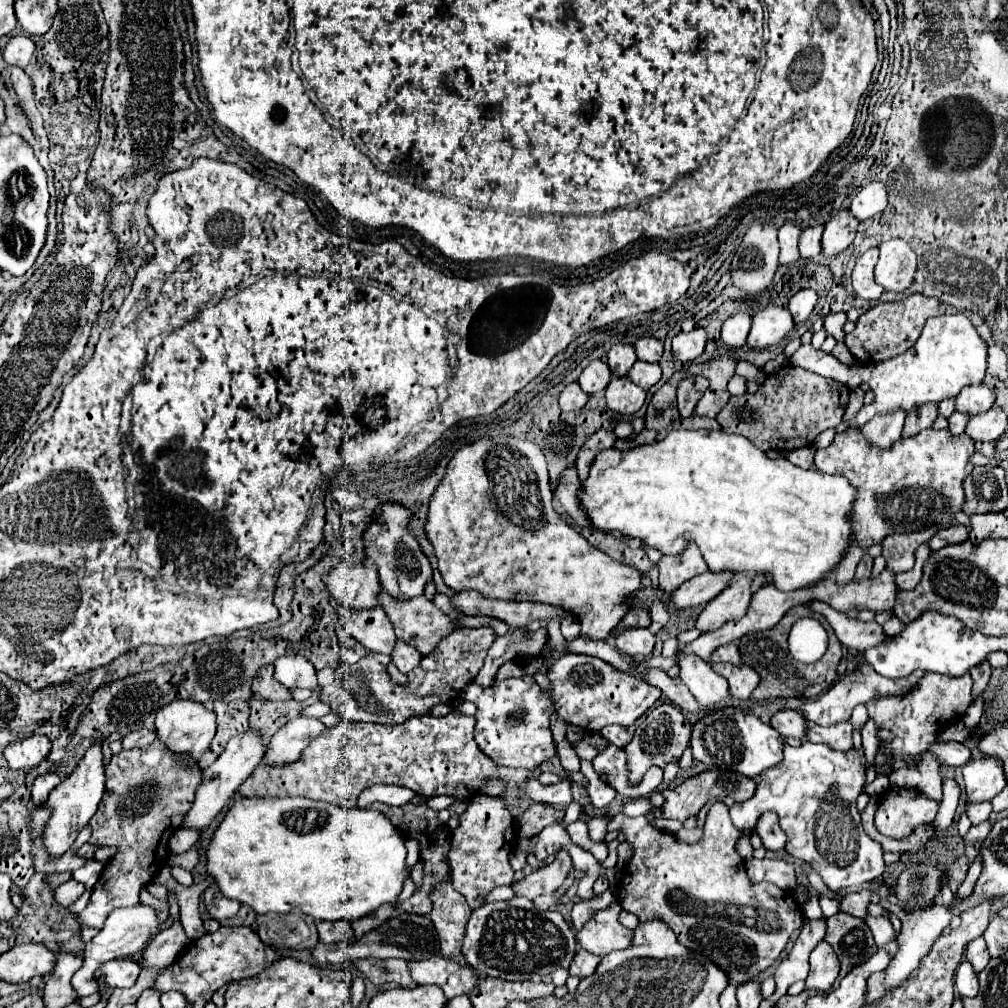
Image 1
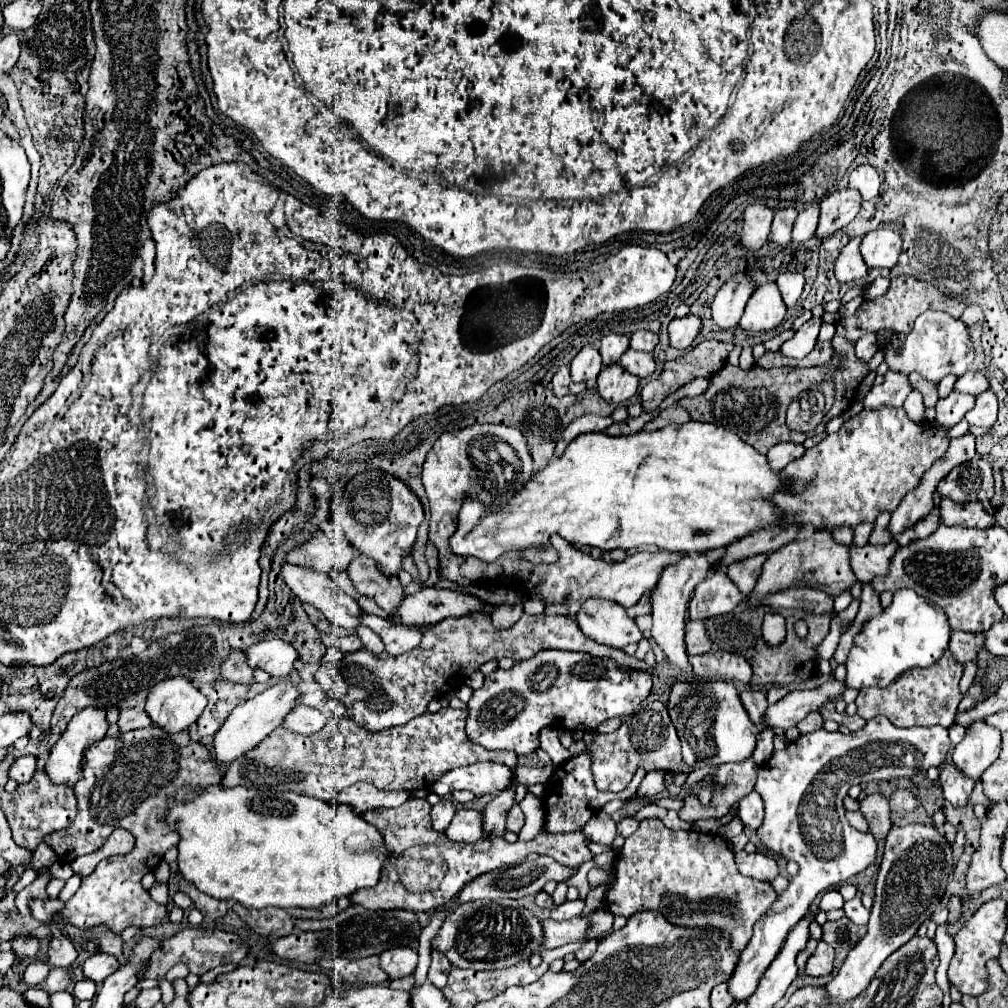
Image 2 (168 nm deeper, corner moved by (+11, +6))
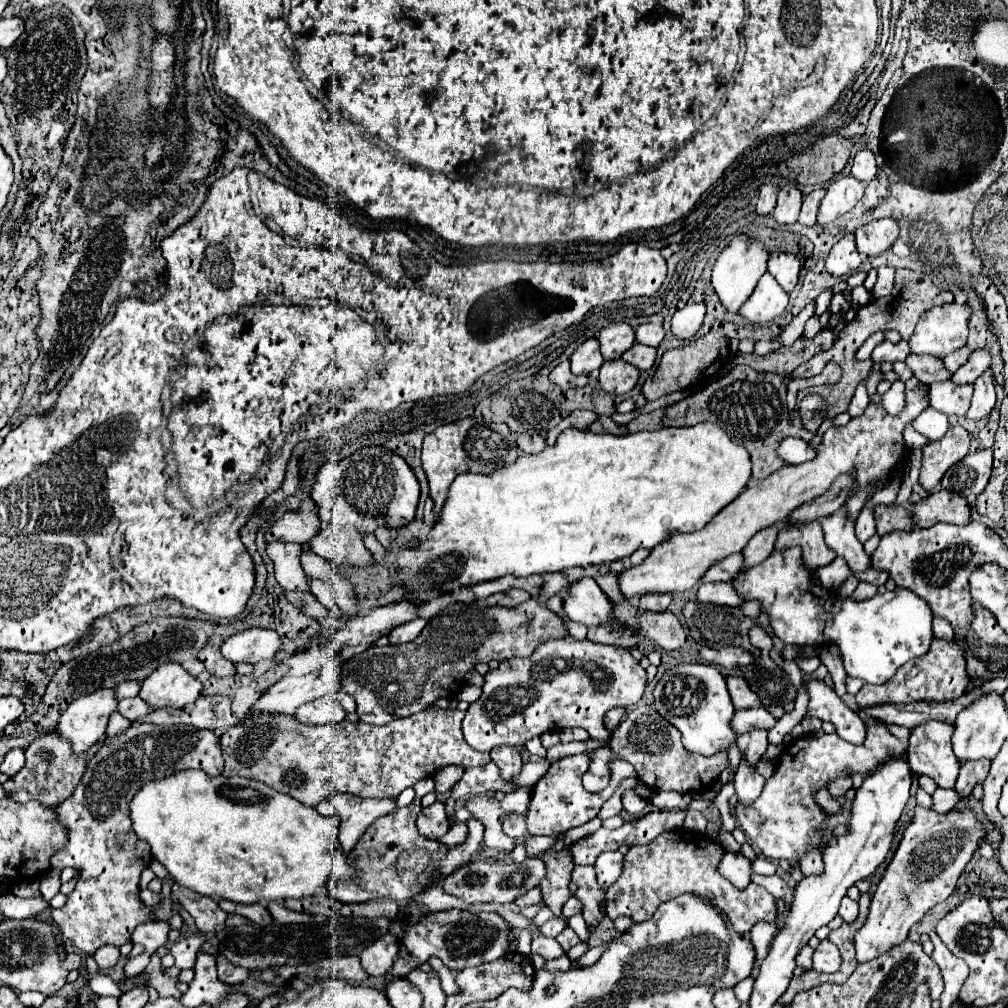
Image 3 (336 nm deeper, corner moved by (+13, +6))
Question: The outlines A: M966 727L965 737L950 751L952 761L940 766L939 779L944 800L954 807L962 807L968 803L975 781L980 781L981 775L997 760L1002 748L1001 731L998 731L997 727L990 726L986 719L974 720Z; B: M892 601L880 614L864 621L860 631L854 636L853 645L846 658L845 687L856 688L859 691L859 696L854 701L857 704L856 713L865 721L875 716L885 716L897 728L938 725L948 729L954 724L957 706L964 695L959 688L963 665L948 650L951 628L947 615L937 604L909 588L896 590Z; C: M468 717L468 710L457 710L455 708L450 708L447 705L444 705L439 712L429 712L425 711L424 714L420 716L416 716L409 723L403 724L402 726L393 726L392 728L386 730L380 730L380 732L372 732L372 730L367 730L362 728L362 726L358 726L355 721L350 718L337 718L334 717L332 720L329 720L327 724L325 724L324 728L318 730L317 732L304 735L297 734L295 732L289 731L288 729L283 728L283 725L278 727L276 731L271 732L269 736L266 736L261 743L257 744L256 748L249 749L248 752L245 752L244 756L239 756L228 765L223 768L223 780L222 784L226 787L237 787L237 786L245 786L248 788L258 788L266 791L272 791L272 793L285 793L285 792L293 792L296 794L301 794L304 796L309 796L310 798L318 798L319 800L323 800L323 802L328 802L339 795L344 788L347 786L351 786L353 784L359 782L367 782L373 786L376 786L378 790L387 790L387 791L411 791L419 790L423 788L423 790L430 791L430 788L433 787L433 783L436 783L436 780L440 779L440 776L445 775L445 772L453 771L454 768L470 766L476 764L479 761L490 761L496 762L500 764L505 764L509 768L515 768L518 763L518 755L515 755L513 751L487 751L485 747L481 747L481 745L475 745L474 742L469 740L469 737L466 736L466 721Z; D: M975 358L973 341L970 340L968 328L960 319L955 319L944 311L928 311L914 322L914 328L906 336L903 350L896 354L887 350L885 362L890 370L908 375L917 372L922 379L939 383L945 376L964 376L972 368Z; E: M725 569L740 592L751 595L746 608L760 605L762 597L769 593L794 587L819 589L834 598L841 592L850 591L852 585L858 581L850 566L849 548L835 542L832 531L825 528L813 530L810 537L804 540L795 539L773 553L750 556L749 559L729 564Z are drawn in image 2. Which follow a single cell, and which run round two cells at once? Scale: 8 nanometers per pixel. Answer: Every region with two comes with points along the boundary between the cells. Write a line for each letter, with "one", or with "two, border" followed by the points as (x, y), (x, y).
A: two, border (952, 760), (959, 770), (974, 781)
B: two, border (947, 648), (931, 665), (911, 667), (903, 671), (884, 687), (866, 686), (858, 690)
C: one
D: one
E: two, border (769, 554), (764, 561), (760, 575), (750, 594)

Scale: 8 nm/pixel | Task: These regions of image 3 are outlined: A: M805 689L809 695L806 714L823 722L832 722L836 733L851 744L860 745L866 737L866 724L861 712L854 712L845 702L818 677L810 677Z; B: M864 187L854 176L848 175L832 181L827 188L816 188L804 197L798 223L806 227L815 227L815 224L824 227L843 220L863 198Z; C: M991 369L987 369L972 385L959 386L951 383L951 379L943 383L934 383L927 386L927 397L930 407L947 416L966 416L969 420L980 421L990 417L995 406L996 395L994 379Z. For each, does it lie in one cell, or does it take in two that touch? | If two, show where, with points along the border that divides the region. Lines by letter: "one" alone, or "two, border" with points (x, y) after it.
A: one
B: two, border (826, 188), (818, 206), (815, 217), (816, 223)
C: two, border (972, 385), (972, 396), (964, 415)

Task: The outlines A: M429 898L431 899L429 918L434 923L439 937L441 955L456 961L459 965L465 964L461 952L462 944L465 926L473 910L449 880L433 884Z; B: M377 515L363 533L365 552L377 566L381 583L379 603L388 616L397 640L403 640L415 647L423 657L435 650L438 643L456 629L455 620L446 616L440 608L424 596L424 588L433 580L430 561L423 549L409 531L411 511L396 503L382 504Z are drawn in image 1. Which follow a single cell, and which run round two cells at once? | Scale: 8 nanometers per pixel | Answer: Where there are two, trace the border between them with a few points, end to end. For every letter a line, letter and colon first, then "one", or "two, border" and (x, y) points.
A: one
B: two, border (381, 590), (383, 589), (392, 597), (399, 599), (423, 595)

